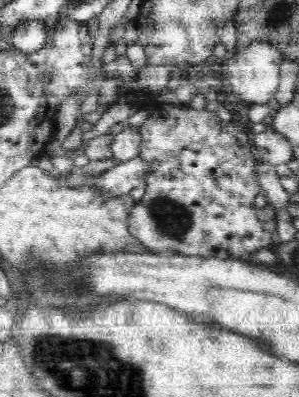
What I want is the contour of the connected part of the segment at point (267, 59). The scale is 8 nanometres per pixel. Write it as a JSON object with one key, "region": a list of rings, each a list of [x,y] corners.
{"region":[[[255,40],[249,46],[245,46],[243,52],[237,52],[228,57],[222,69],[219,71],[228,83],[228,88],[238,100],[242,100],[246,106],[255,104],[267,104],[276,95],[278,80],[280,79],[281,51],[269,42]]]}

